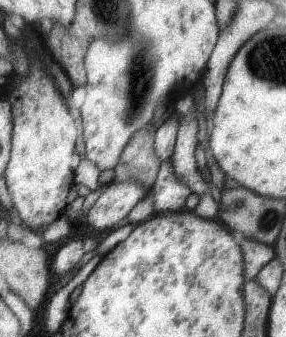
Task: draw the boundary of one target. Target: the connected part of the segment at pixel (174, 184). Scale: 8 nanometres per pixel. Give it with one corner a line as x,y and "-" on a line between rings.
163,160
157,173
157,180
149,190
153,190
148,199
152,214
185,210
186,200
193,192
178,174
175,174
172,160

